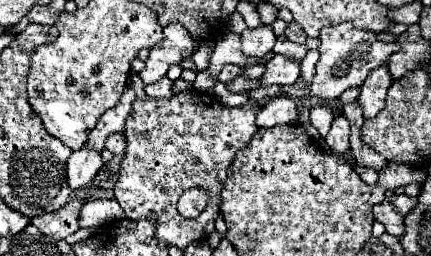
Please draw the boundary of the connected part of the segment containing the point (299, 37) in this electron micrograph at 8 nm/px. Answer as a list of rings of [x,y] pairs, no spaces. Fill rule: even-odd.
[[[291,21],[291,23],[287,25],[287,29],[285,29],[285,37],[291,39],[293,43],[305,43],[305,39],[307,39],[305,31],[303,31],[295,21]]]

